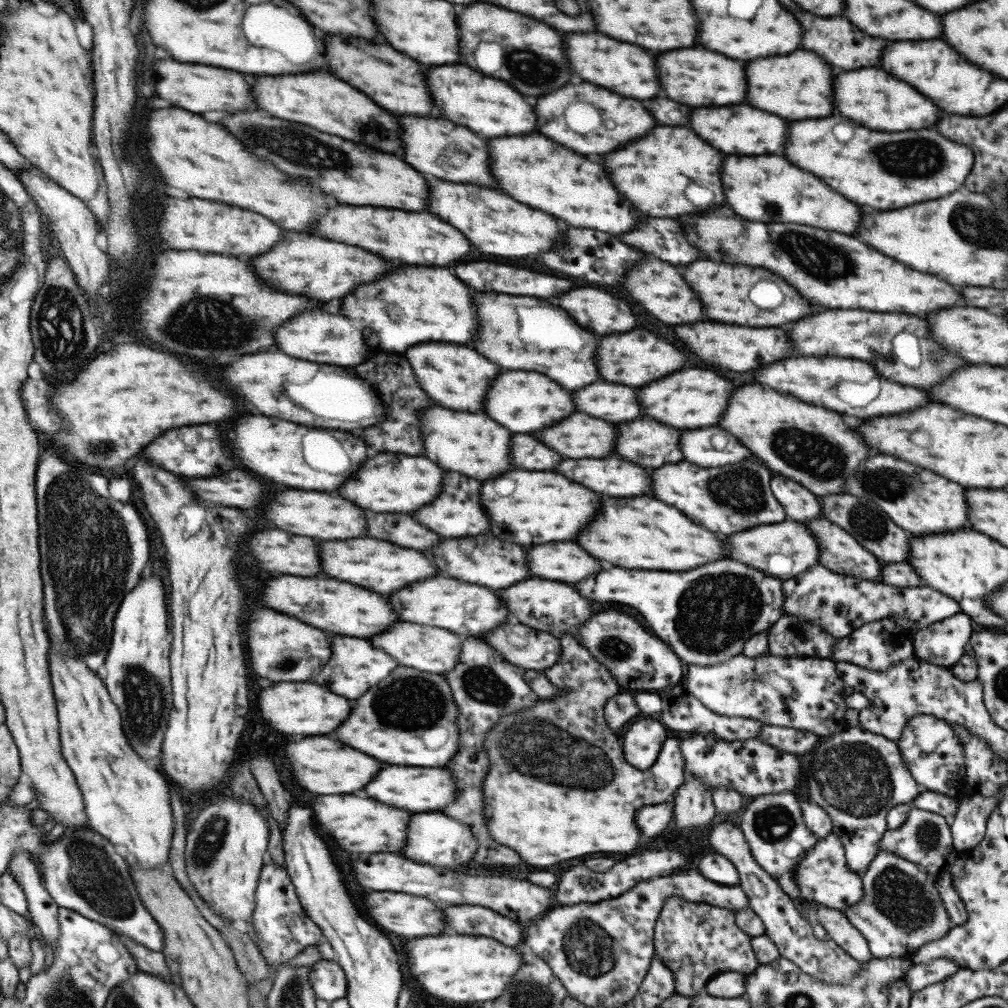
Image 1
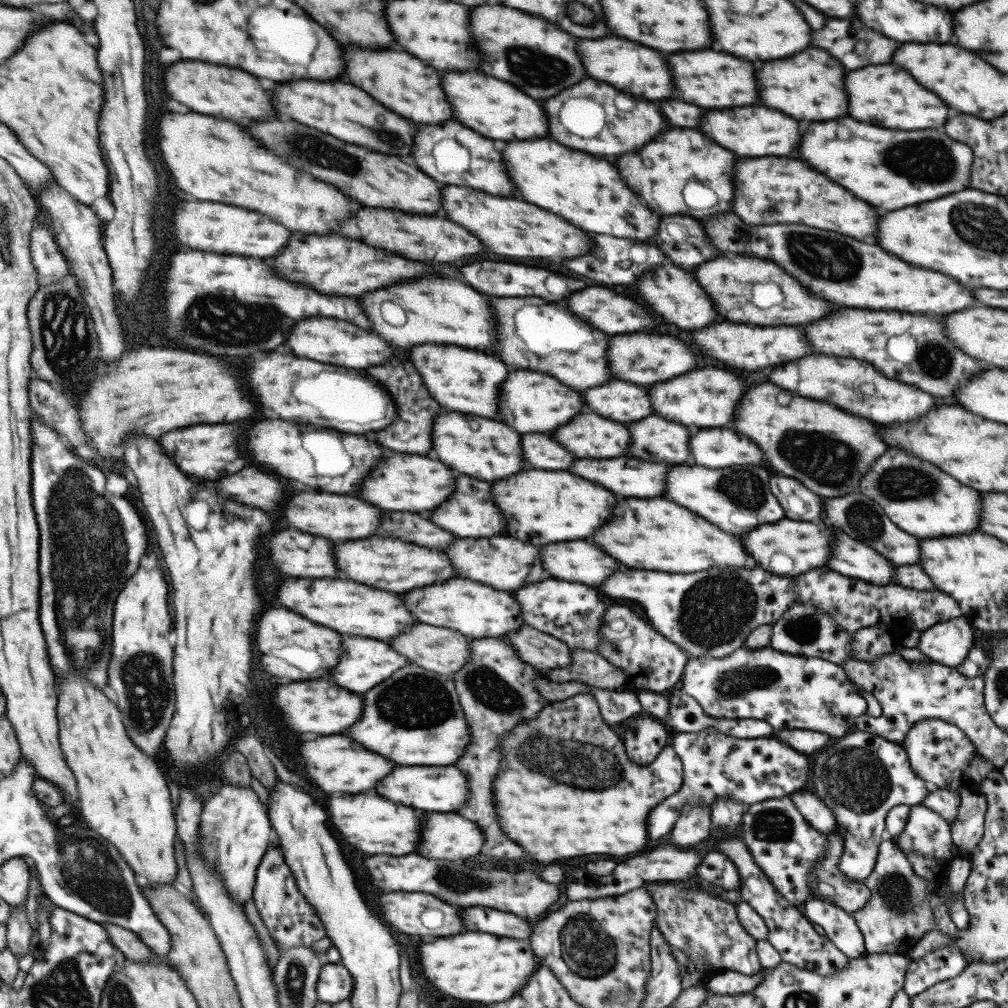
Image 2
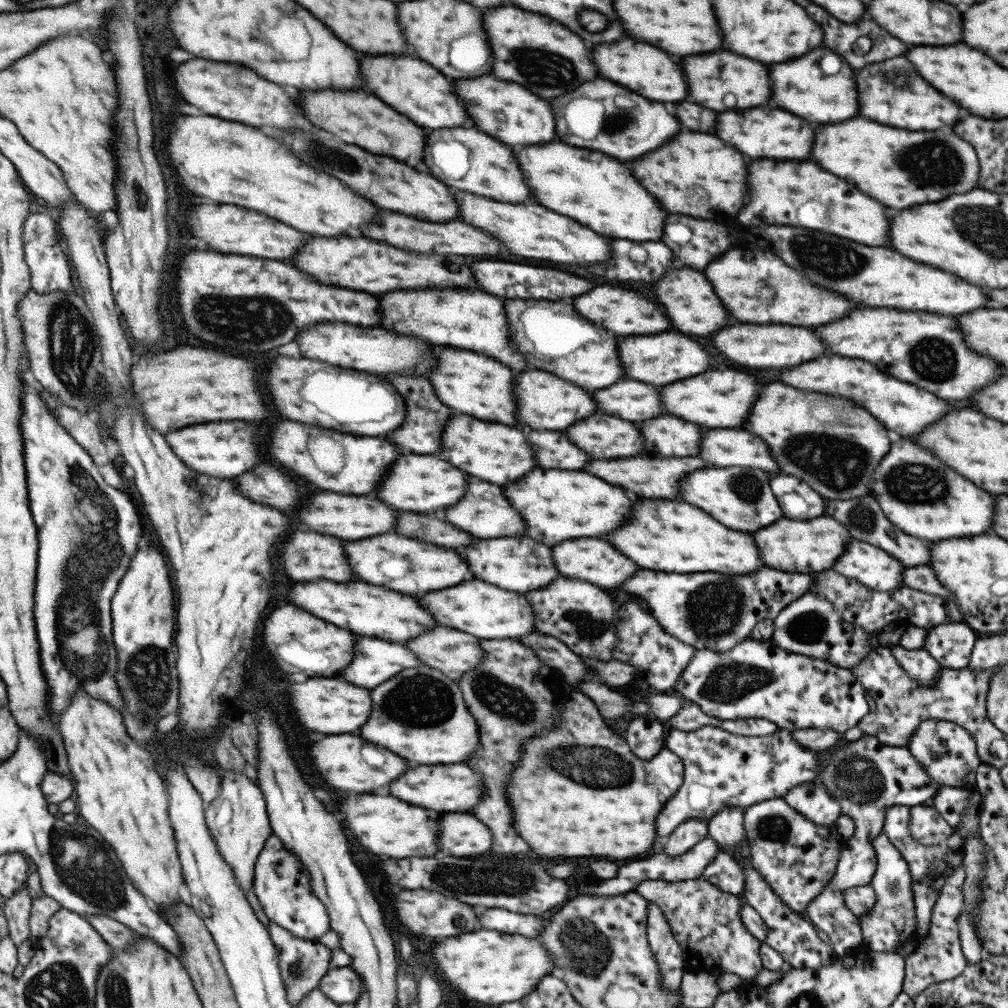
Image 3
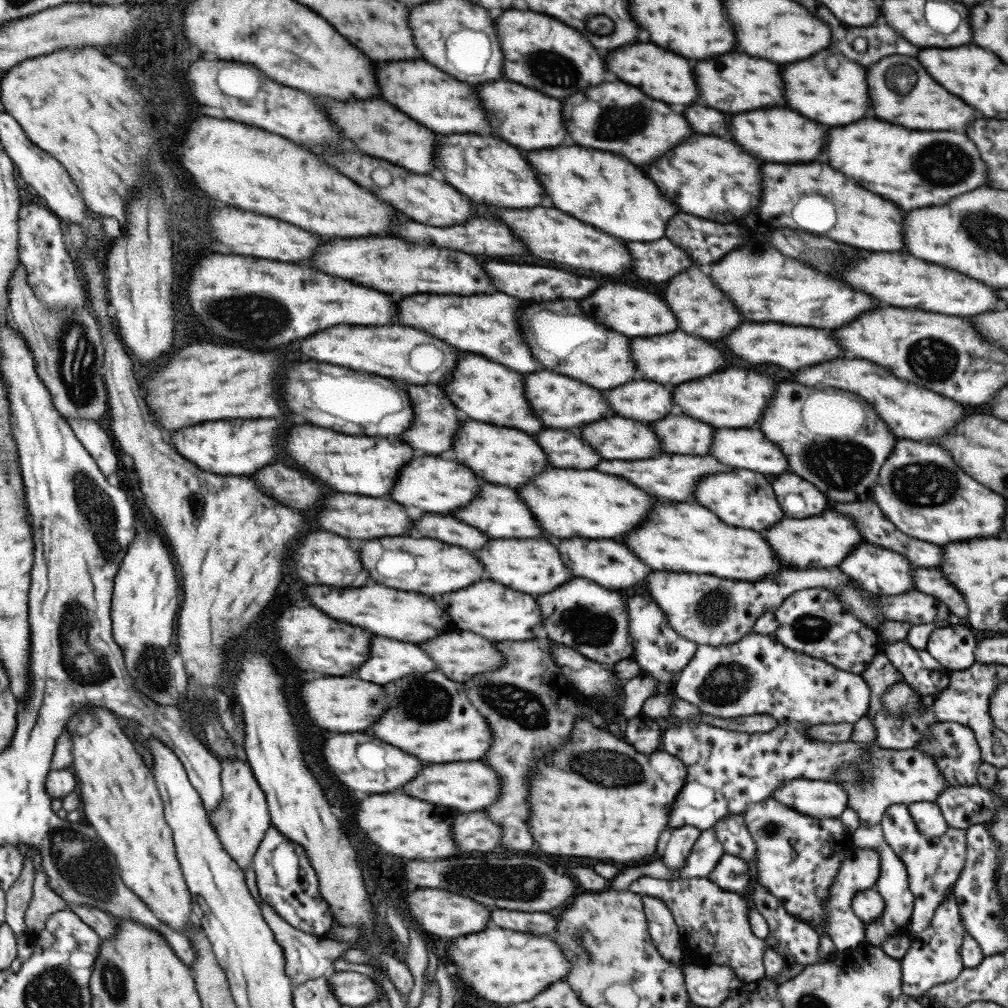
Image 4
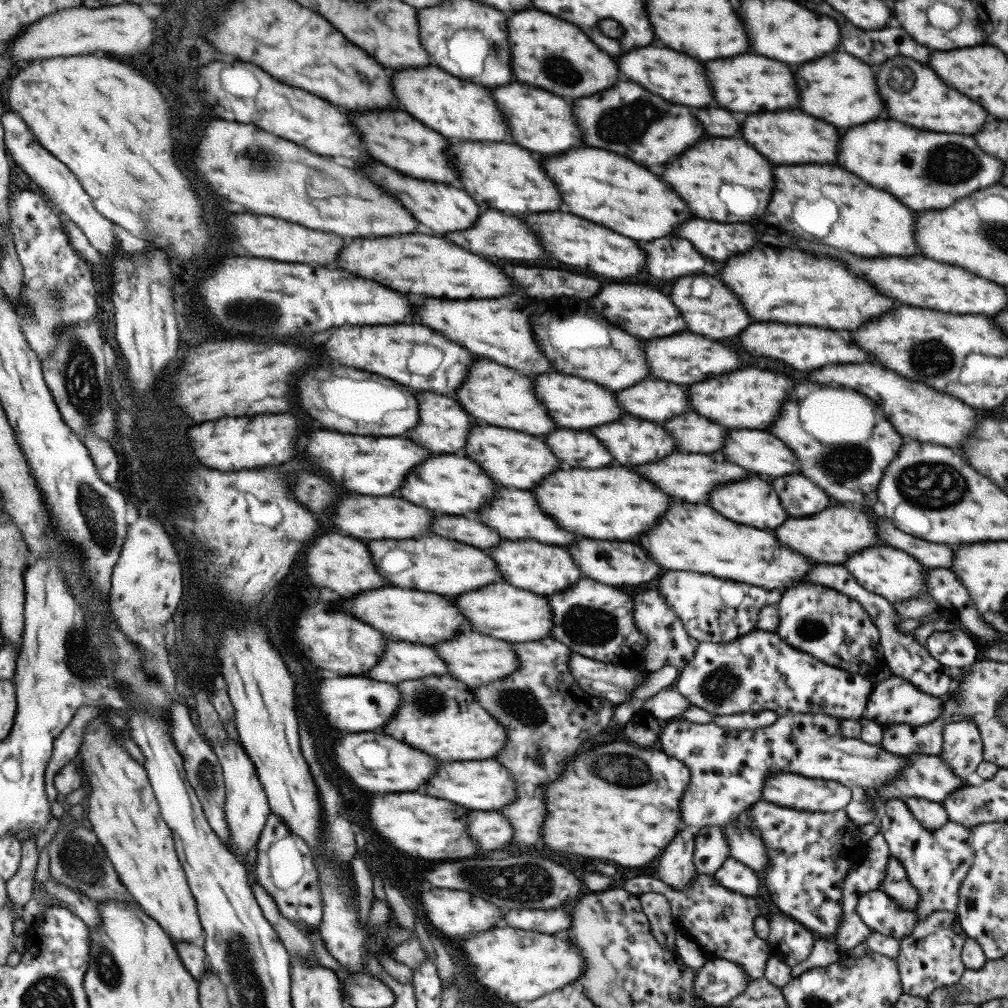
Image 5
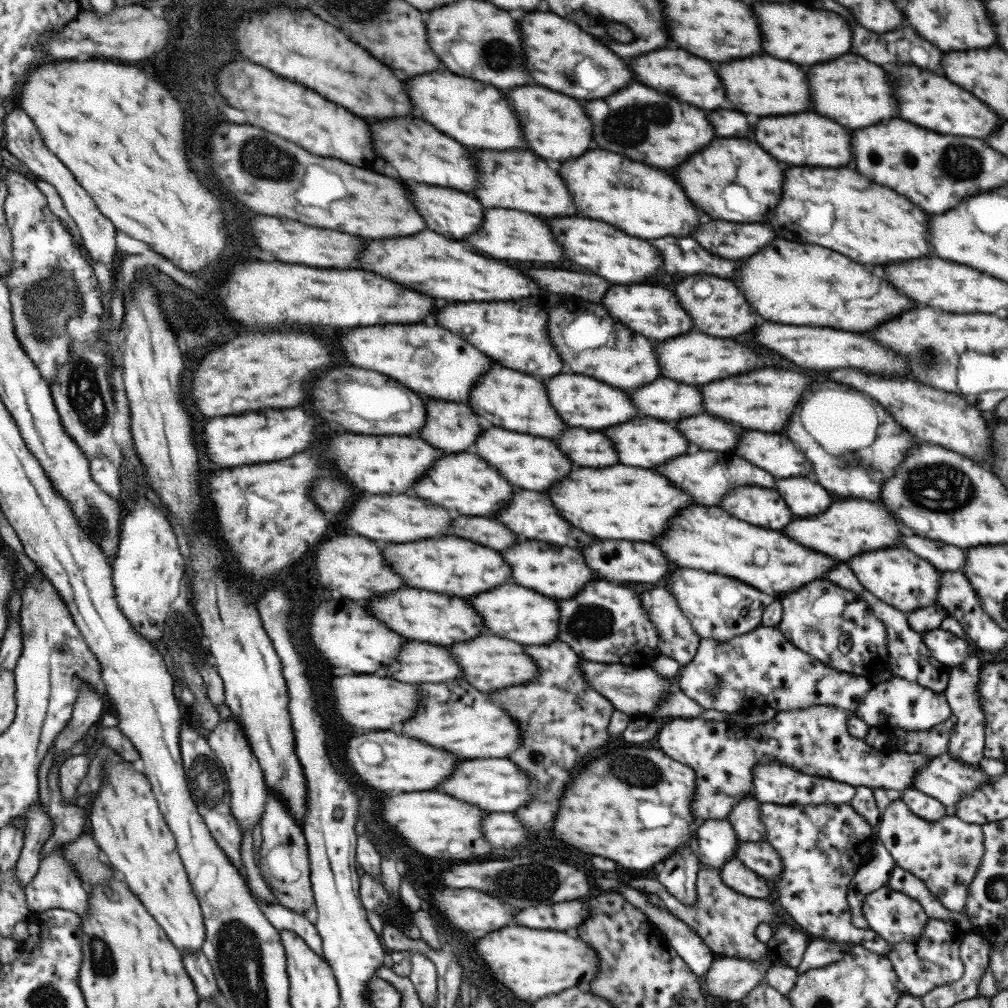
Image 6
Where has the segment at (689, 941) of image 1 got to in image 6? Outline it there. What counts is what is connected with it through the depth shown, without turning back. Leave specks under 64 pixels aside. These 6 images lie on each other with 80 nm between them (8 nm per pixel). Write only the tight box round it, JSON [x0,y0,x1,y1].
[639,861,786,963]

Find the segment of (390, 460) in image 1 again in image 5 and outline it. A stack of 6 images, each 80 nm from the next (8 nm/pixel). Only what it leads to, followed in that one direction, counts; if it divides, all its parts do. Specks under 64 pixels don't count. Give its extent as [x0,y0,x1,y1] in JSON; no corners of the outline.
[399,454,495,514]

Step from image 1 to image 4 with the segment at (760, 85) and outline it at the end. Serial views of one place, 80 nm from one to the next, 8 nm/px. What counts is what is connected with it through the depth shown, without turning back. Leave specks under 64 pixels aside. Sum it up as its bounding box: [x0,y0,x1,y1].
[783,46,869,126]

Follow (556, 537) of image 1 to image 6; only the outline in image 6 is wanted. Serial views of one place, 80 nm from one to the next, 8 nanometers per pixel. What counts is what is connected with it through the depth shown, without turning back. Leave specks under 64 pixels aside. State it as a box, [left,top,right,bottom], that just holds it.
[547,464,691,542]

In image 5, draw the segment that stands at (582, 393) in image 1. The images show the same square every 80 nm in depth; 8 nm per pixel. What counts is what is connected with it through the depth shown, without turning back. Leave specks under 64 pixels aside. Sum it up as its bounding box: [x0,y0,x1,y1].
[615,380,687,422]

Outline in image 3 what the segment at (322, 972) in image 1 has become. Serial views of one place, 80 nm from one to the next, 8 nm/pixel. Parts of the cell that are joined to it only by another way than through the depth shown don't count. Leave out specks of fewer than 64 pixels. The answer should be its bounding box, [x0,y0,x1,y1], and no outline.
[320,966,363,1004]

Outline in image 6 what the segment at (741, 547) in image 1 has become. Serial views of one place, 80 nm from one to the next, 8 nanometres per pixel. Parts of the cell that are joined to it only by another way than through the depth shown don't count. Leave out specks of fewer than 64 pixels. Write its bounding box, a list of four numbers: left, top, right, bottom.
[783,500,899,560]

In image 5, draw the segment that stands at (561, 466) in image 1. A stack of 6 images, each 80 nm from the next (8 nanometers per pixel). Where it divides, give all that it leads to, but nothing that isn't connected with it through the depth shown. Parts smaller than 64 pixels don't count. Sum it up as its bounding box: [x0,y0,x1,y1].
[635,452,751,502]

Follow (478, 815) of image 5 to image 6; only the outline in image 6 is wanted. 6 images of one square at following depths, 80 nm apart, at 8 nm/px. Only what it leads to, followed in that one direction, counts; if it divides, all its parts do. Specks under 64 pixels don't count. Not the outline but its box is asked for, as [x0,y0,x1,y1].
[481,814,527,849]

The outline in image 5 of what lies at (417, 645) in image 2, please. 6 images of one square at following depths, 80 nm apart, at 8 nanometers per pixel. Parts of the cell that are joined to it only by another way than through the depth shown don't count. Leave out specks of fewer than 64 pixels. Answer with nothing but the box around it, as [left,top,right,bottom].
[433,632,518,688]

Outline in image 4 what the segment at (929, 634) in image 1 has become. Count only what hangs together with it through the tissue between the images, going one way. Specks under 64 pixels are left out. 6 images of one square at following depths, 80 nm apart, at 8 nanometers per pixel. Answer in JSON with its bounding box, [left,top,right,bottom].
[926,622,975,670]

